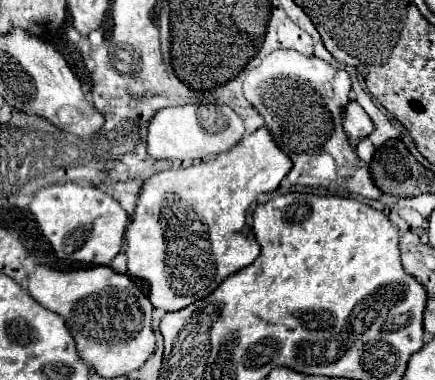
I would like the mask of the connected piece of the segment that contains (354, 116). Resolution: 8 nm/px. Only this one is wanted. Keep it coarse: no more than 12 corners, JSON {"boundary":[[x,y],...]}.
{"boundary":[[348,101],[342,115],[350,141],[374,131],[372,119],[356,101]]}

